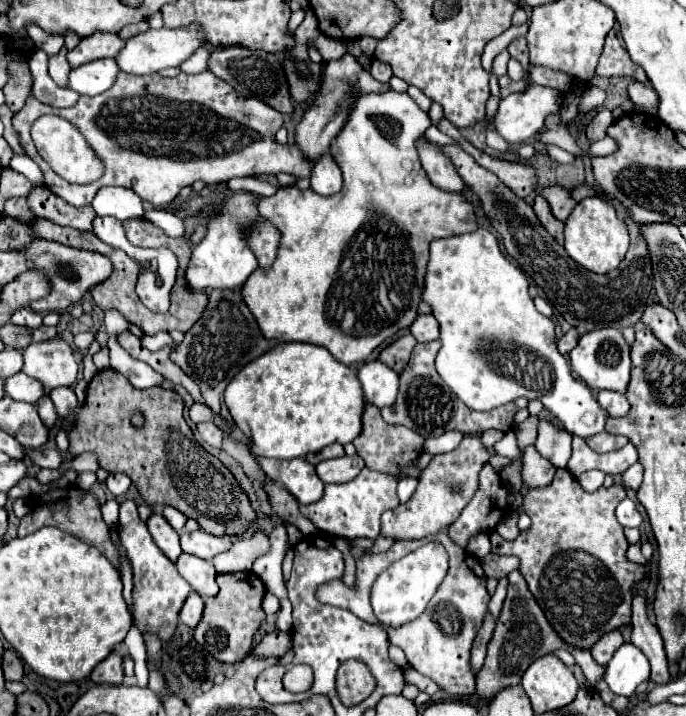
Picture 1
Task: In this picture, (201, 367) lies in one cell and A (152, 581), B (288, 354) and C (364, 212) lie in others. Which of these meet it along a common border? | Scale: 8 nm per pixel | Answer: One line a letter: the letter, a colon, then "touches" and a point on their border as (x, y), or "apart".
A: apart
B: touches (245, 365)
C: touches (255, 318)

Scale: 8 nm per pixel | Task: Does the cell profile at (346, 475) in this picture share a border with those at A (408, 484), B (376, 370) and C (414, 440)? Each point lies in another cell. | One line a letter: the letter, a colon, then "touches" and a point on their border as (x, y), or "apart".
A: apart
B: apart
C: touches (361, 458)

